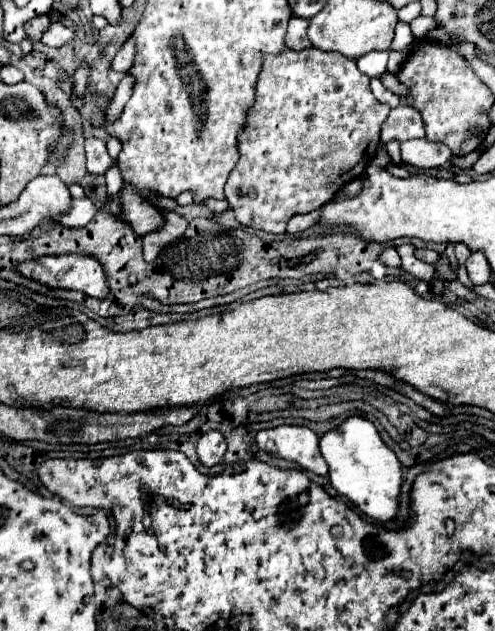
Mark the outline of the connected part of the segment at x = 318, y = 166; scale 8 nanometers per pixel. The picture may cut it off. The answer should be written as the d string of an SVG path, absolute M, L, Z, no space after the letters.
M287 48L281 54L265 56L255 86L255 102L245 112L245 126L239 134L239 162L225 184L225 198L237 222L253 230L285 234L291 216L321 208L371 164L381 142L381 124L389 116L389 110L387 104L381 104L373 96L369 76L351 58L317 48Z

